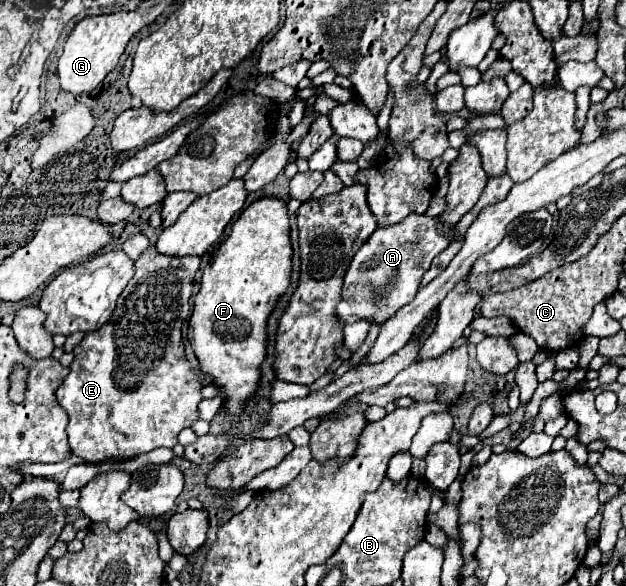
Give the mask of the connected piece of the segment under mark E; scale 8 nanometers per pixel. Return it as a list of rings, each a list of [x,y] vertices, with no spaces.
[[[154,246],[146,248],[140,258],[134,262],[136,264],[136,274],[134,278],[128,282],[128,286],[124,288],[122,296],[118,298],[118,304],[116,304],[116,310],[112,314],[112,320],[108,324],[104,324],[100,330],[96,332],[88,332],[84,334],[82,342],[74,348],[74,362],[70,366],[70,374],[66,376],[64,384],[58,388],[56,396],[58,396],[58,402],[60,406],[68,412],[70,416],[70,422],[68,422],[68,428],[66,428],[66,434],[68,434],[68,444],[70,444],[70,450],[72,454],[84,458],[86,462],[102,462],[102,460],[110,460],[110,458],[134,458],[138,454],[146,454],[154,448],[160,448],[160,446],[166,446],[166,448],[174,448],[178,444],[178,434],[180,430],[184,428],[190,428],[194,420],[198,420],[198,404],[202,400],[202,394],[200,394],[200,388],[202,388],[202,380],[192,372],[192,366],[190,362],[186,360],[184,356],[184,346],[182,346],[182,322],[190,316],[190,290],[192,290],[192,280],[194,280],[194,274],[200,266],[200,258],[172,258],[172,256],[164,256],[164,254],[158,254],[154,250]]]

